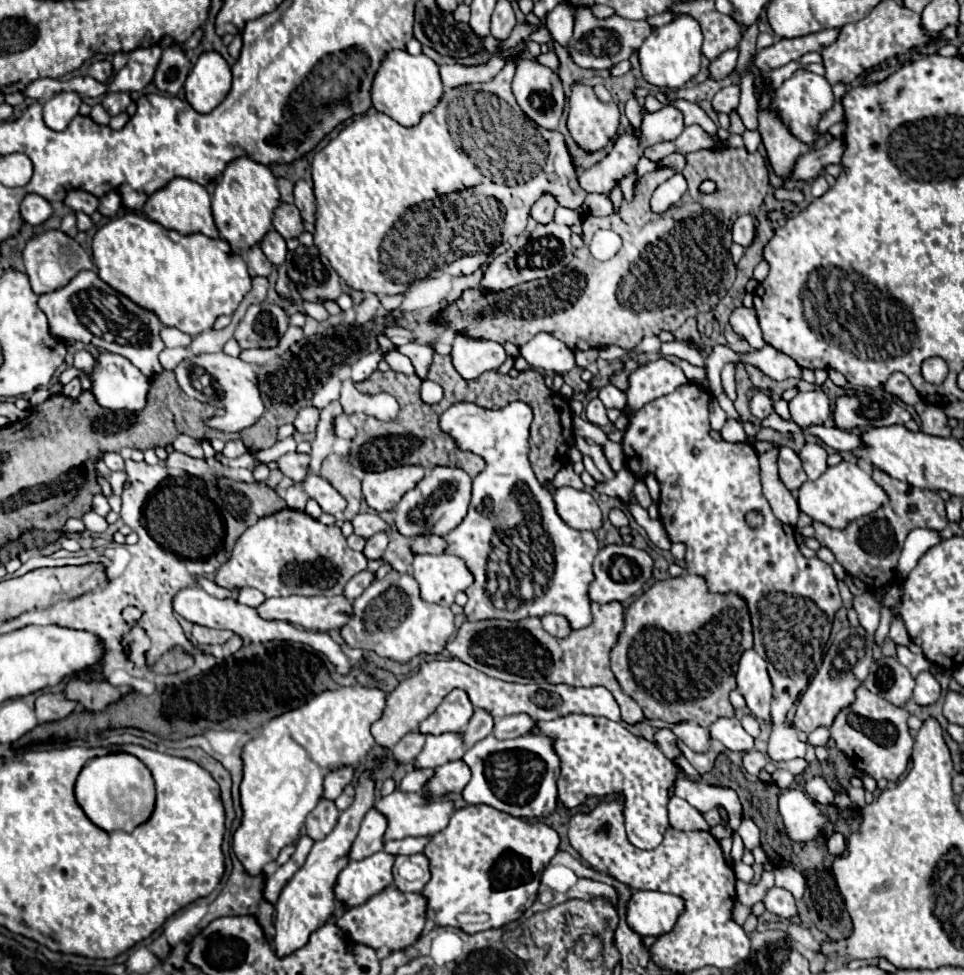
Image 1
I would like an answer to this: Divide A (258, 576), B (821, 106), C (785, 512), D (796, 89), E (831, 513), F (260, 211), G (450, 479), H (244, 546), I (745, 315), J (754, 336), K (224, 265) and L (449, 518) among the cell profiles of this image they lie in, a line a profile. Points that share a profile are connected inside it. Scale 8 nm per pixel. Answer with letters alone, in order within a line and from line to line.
A H
B D
C
E
F
G L
I J
K

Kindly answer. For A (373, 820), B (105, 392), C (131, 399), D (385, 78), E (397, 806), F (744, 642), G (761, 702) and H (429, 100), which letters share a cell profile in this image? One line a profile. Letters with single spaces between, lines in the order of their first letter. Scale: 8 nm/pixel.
A
B C
D H
E
F
G

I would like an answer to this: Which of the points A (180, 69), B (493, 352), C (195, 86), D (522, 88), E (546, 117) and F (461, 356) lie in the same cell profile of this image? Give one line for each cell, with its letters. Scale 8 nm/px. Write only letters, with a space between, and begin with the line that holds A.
A
B F
C
D E

